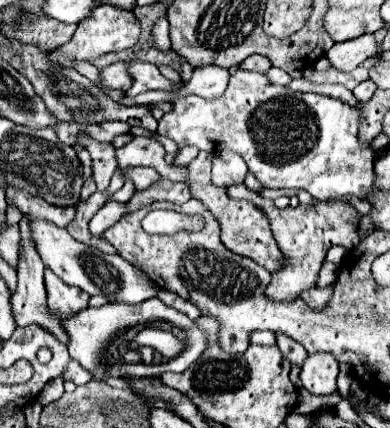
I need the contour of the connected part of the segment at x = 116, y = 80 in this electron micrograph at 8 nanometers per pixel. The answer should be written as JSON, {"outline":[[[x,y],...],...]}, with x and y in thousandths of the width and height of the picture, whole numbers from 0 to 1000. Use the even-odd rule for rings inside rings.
{"outline":[[[295,145],[259,164],[259,187],[269,206],[300,206],[326,210],[331,196],[341,196],[341,182],[331,178],[331,145]]]}

